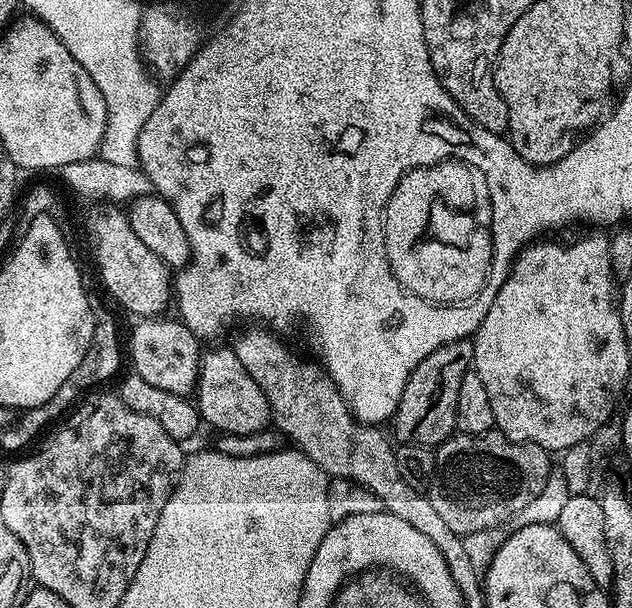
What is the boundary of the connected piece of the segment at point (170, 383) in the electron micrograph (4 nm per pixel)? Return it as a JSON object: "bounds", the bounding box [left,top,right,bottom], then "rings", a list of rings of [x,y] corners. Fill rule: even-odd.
{"bounds":[126,318,201,397],"rings":[[[168,318],[141,319],[132,337],[129,340],[127,337],[126,352],[132,355],[131,371],[169,394],[191,397],[196,390],[196,375],[200,372],[201,341],[178,318],[164,319]]]}

